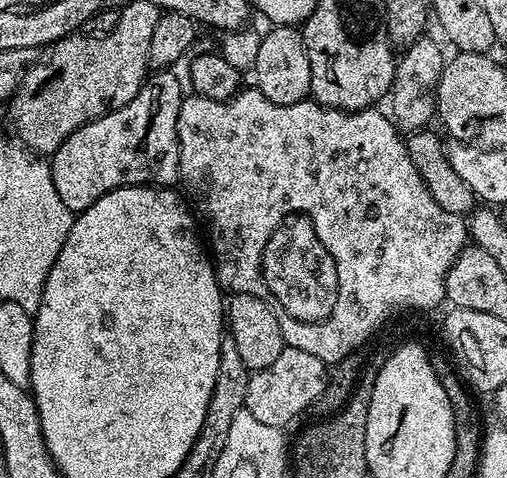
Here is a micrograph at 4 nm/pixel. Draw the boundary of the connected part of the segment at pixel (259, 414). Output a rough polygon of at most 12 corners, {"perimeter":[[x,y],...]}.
{"perimeter":[[284,347],[249,375],[244,407],[283,429],[311,409],[329,365]]}

